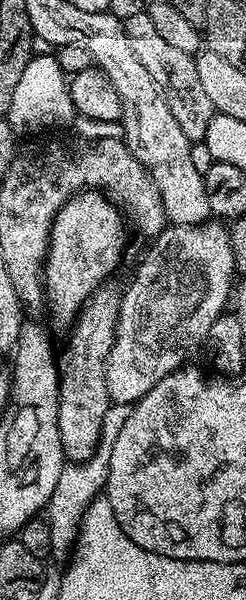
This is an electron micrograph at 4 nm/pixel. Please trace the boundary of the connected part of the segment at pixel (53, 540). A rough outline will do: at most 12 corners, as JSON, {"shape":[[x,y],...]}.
{"shape":[[112,404],[94,454],[64,463],[45,509],[50,557],[65,562],[106,489],[134,405]]}

